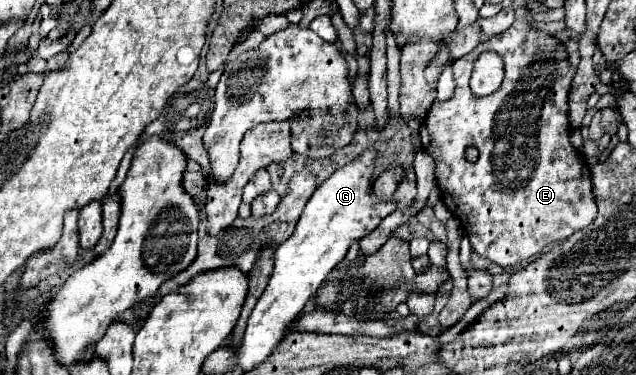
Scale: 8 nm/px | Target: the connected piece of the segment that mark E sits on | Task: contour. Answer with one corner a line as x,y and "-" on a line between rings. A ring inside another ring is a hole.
516,20
506,32
486,40
480,48
458,58
452,64
456,94
440,102
436,100
420,126
422,150
426,150
436,164
436,184
442,192
442,200
452,214
458,214
472,250
498,266
514,266
530,256
542,252
548,244
560,238
570,238
574,232
586,228
596,218
596,202
592,194
592,180
586,162
570,144
568,122
568,92
576,68
568,64
568,50
558,44
554,34
538,30
530,20
-
484,50
494,50
504,58
506,76
502,86
484,98
470,92
468,80
474,60
-
476,146
480,152
478,162
470,164
464,158
464,150

